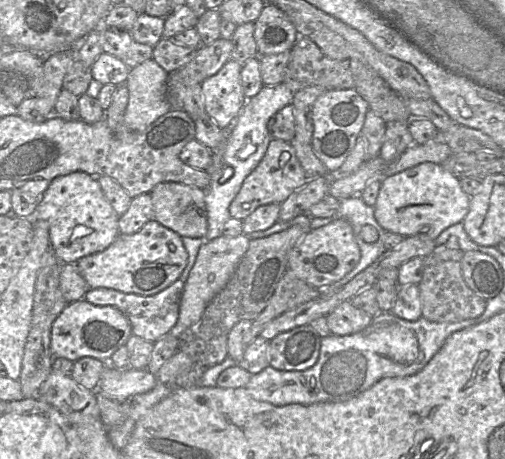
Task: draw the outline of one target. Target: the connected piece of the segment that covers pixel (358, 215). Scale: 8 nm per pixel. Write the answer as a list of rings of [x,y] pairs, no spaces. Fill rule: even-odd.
[[[360,196],[340,199],[340,206],[336,217],[344,217],[354,228],[356,236],[360,236],[361,227],[372,226],[378,234],[379,249],[376,252],[375,261],[384,253],[383,234],[385,230],[374,217],[374,208],[367,205]]]

